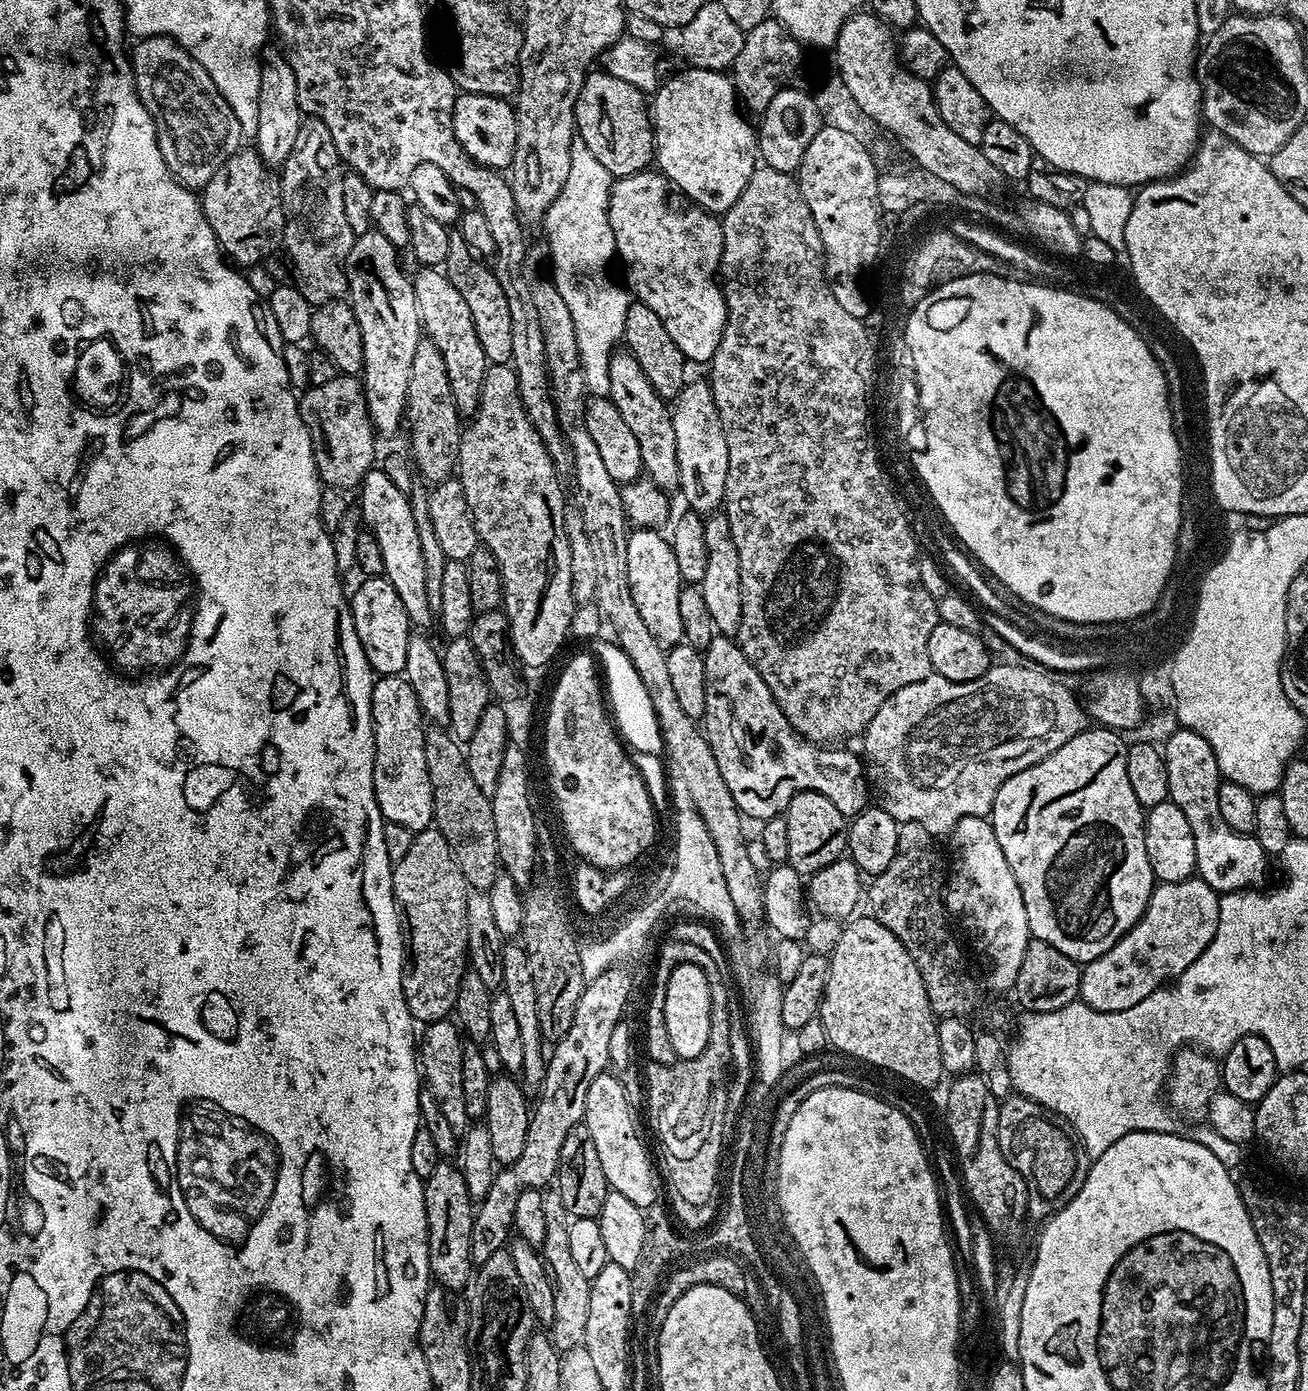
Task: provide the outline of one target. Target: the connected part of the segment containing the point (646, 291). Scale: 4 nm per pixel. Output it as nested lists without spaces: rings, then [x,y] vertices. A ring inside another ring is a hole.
[[[645,170],[619,177],[608,195],[610,230],[614,230],[616,256],[619,263],[620,260],[624,263],[624,272],[628,275],[627,287],[634,296],[636,291],[635,299],[650,306],[650,310],[662,318],[666,334],[674,338],[674,346],[682,350],[685,361],[692,363],[693,360],[696,364],[707,365],[718,350],[718,342],[722,342],[728,317],[728,304],[717,280],[724,249],[724,225],[713,213],[705,212],[699,206],[688,206],[685,212],[671,208],[668,205],[668,192],[668,179],[659,170]]]

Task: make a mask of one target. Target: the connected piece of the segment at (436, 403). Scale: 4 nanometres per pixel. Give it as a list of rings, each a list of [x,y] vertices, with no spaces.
[[[422,336],[418,348],[414,350],[414,362],[410,362],[410,386],[408,387],[408,403],[406,405],[406,430],[412,438],[411,463],[415,471],[425,476],[429,485],[441,484],[443,480],[453,475],[460,455],[460,434],[462,431],[462,417],[456,411],[454,394],[450,390],[450,378],[446,374],[446,362],[442,362],[442,353],[438,346],[434,346],[432,339]]]

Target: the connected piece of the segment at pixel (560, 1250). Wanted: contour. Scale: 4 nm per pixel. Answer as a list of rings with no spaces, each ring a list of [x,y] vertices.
[[[548,1190],[543,1193],[546,1214],[546,1238],[542,1245],[544,1264],[548,1267],[548,1276],[554,1286],[554,1322],[550,1325],[550,1335],[553,1344],[561,1350],[567,1348],[579,1349],[584,1343],[586,1334],[586,1321],[589,1320],[590,1311],[590,1286],[592,1281],[580,1273],[579,1267],[574,1262],[570,1250],[568,1229],[570,1217],[560,1200],[560,1193]]]

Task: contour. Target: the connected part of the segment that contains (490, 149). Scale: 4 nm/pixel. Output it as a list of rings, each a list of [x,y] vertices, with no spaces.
[[[460,92],[452,111],[454,138],[464,153],[487,168],[508,170],[516,145],[516,110],[507,99],[473,92]]]

